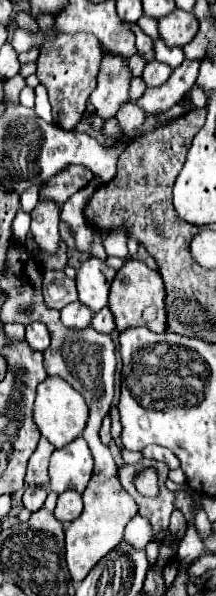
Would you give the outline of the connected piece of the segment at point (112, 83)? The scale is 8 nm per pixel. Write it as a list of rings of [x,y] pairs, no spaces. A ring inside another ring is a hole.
[[[103,52],[97,88],[89,98],[101,118],[113,118],[117,114],[119,106],[127,100],[129,82],[131,70],[127,66],[127,58],[113,58],[111,54]]]

